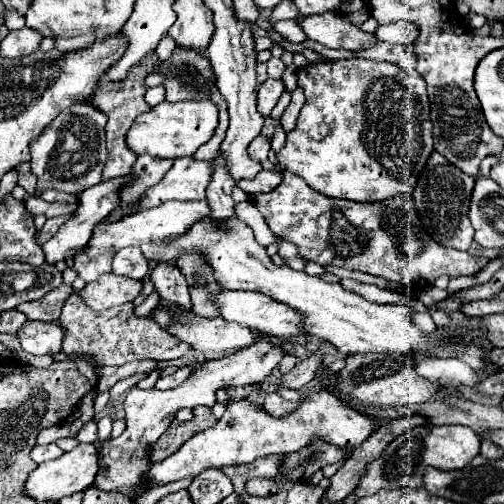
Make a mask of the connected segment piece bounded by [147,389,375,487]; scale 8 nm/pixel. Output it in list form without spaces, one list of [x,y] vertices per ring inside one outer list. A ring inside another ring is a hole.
[[[325,389],[319,393],[309,393],[295,411],[283,417],[269,415],[263,405],[253,403],[249,399],[233,401],[231,405],[227,405],[223,417],[217,421],[215,427],[193,435],[191,439],[187,439],[187,443],[181,445],[179,451],[151,465],[147,471],[147,487],[165,485],[165,483],[181,481],[181,479],[193,479],[199,473],[207,469],[215,469],[215,467],[247,465],[259,457],[297,451],[299,447],[307,445],[315,437],[323,437],[325,441],[339,447],[345,447],[345,445],[357,447],[373,433],[373,429],[375,429],[375,423],[369,417],[353,411],[351,407],[341,405]]]

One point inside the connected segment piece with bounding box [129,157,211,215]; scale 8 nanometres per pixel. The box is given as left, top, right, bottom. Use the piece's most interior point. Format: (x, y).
(187, 180)

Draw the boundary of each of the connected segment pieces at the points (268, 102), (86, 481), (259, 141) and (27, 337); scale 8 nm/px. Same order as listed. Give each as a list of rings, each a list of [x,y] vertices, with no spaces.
[[[267,79],[267,81],[259,87],[259,91],[257,91],[257,111],[259,111],[263,117],[267,117],[267,115],[271,113],[271,109],[275,107],[279,95],[283,93],[283,89],[285,89],[283,81],[275,81],[275,79]]]
[[[79,443],[73,451],[63,453],[59,459],[41,463],[29,475],[29,479],[25,483],[25,489],[27,489],[27,495],[35,497],[37,501],[45,501],[45,499],[59,501],[65,495],[73,495],[77,491],[85,491],[93,483],[97,471],[99,471],[99,451],[97,451],[97,447],[93,443]]]
[[[259,135],[257,139],[253,139],[247,151],[251,151],[251,159],[255,159],[259,163],[263,159],[267,159],[267,153],[269,153],[269,141],[267,141],[267,137],[265,135]]]
[[[27,321],[17,333],[21,349],[31,355],[55,355],[61,351],[63,329],[57,323]]]

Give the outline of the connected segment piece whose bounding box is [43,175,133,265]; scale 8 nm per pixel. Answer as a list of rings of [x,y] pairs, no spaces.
[[[123,175],[119,179],[107,179],[107,181],[101,181],[101,183],[93,185],[93,187],[89,187],[87,191],[83,191],[79,195],[79,207],[75,209],[73,217],[67,223],[63,223],[63,227],[59,227],[59,231],[57,231],[57,235],[53,239],[49,239],[43,245],[43,253],[45,253],[45,259],[47,259],[49,265],[55,265],[57,261],[67,259],[67,255],[71,255],[75,251],[81,251],[87,245],[93,227],[99,221],[103,221],[119,205],[119,187],[123,187],[123,183],[127,183],[131,179],[133,179],[133,175]]]

